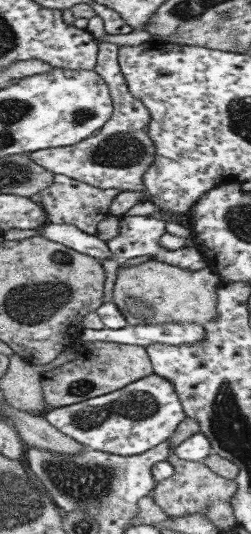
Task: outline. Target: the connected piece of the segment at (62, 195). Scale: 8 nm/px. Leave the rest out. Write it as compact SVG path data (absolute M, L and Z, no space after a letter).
M63 174L53 176L54 181L45 190L41 190L41 206L46 212L49 223L71 224L82 232L91 236L97 236L97 224L110 214L110 206L113 199L120 193L118 188L97 188L85 182L79 182L68 178Z

